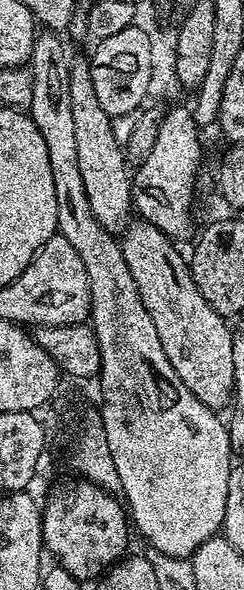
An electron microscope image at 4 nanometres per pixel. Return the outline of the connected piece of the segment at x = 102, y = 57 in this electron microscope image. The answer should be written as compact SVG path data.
M129 26L112 37L98 42L96 49L90 56L91 76L93 78L93 89L97 99L100 100L101 107L111 117L120 117L136 112L139 105L146 102L147 86L149 84L149 74L151 72L149 38L142 30Z

